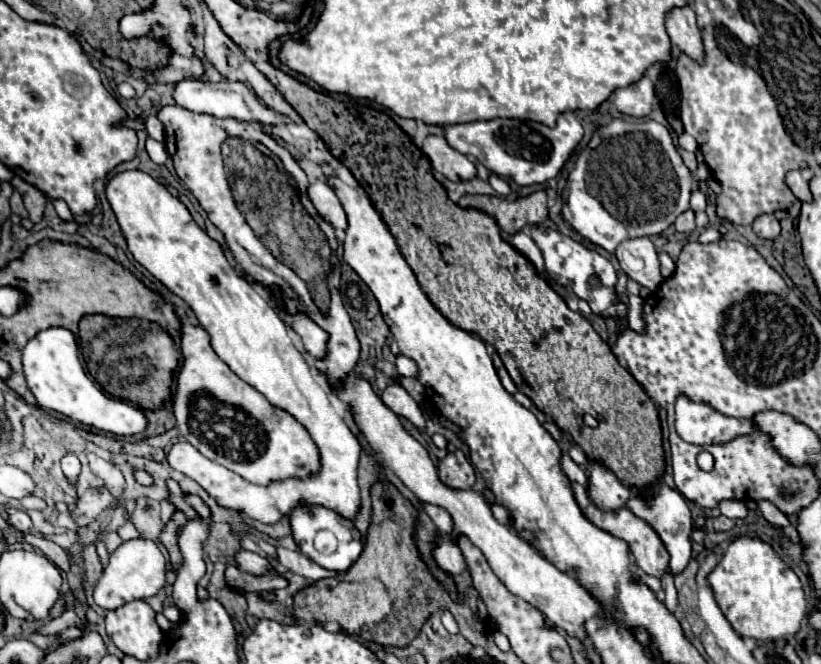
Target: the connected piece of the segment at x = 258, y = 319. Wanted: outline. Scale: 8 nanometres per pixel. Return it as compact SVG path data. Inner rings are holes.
M142 170L118 172L116 176L112 176L108 180L106 196L118 218L122 234L126 236L128 250L132 252L132 256L154 278L158 278L162 284L166 284L174 294L178 294L196 312L200 326L212 338L214 352L230 366L230 370L234 370L244 382L248 382L258 392L262 392L276 408L290 412L300 424L304 424L304 428L310 432L312 440L316 442L316 446L320 448L320 454L322 454L322 470L318 474L314 474L310 480L288 478L288 480L272 482L268 486L258 486L258 484L244 480L242 476L236 476L236 472L208 460L206 456L200 456L200 452L196 452L196 448L192 448L192 444L188 444L188 442L176 442L172 446L172 450L168 452L168 464L174 470L196 480L220 506L242 512L244 516L258 520L262 524L274 524L282 516L288 516L288 512L292 512L292 508L298 508L298 506L324 506L324 508L338 512L344 518L354 518L358 512L358 506L360 506L356 470L358 470L358 460L360 460L362 448L360 448L356 436L348 430L344 420L334 410L328 388L320 386L322 384L320 378L316 378L314 370L310 368L304 354L296 346L294 334L284 324L284 320L274 310L274 306L246 278L240 276L240 272L226 260L222 246L214 238L210 238L206 234L206 230L202 230L192 220L188 208L176 196L172 196L164 184L154 180L150 174L146 174Z

